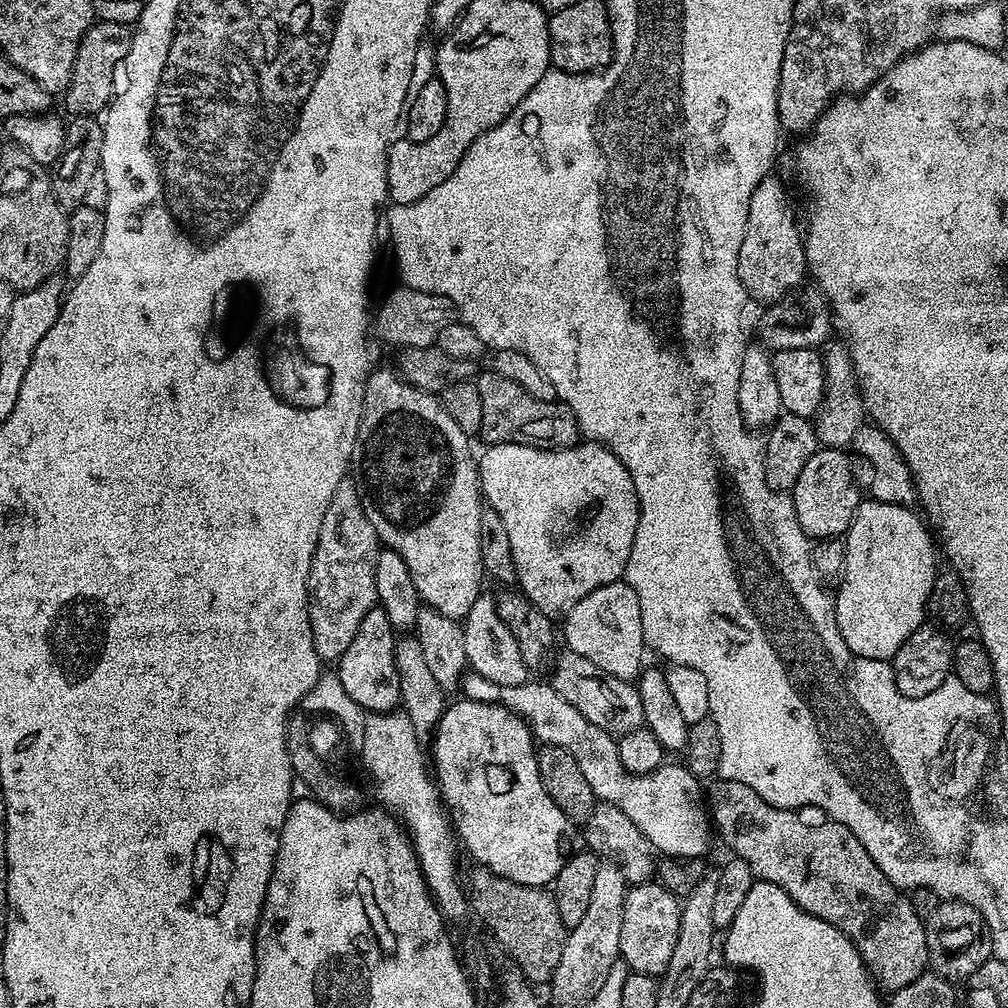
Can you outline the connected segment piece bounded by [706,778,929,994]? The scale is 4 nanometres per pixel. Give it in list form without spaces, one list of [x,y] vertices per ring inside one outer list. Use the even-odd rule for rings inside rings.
[[[716,778],[711,783],[713,784],[707,785],[706,788],[706,807],[711,823],[715,831],[716,828],[720,831],[729,853],[746,862],[757,881],[786,890],[786,894],[790,894],[792,901],[802,910],[830,922],[844,932],[846,938],[858,950],[871,979],[885,993],[902,990],[919,976],[925,975],[929,967],[925,921],[916,916],[909,897],[901,889],[895,888],[886,878],[886,874],[882,874],[882,870],[878,870],[874,858],[866,854],[862,842],[858,842],[858,838],[850,834],[850,830],[827,818],[807,820],[799,811],[770,806],[770,802],[758,798],[754,790],[743,786],[730,786],[724,779]],[[768,842],[776,842],[776,848],[767,846]]]

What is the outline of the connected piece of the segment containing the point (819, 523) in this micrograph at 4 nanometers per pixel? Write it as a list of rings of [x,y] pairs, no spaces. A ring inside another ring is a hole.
[[[817,447],[791,488],[798,526],[802,526],[802,530],[813,541],[843,537],[860,504],[862,488],[856,485],[856,476],[852,473],[853,457],[848,457],[848,454],[838,448]]]

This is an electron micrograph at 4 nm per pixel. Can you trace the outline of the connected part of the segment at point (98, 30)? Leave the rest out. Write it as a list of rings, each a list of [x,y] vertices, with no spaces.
[[[97,21],[84,33],[76,51],[75,64],[72,67],[71,82],[64,93],[66,106],[74,116],[94,116],[111,103],[114,96],[112,88],[112,70],[114,62],[123,63],[128,56],[131,44],[131,31],[125,24]]]

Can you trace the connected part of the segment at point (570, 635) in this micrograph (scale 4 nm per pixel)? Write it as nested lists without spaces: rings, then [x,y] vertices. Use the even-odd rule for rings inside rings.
[[[623,579],[590,590],[563,617],[562,640],[566,648],[582,655],[589,662],[612,674],[615,678],[635,681],[645,667],[646,645],[642,634],[642,610],[638,606],[638,594]]]

